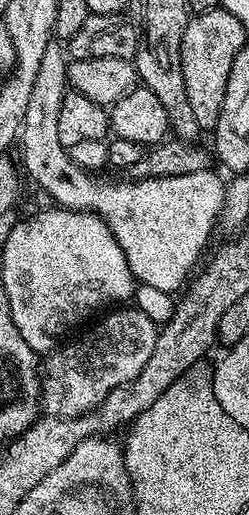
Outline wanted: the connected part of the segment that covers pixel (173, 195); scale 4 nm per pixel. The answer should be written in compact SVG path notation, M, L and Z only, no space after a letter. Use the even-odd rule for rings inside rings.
M50 41L47 49L44 50L38 74L35 76L34 88L31 89L30 100L27 101L19 132L23 165L28 175L37 183L36 186L48 193L52 202L69 210L92 211L94 215L104 220L120 248L123 249L134 280L167 293L176 292L175 289L181 285L183 287L196 268L195 263L202 255L213 227L215 231L220 220L226 184L211 169L183 174L180 177L127 179L124 180L125 183L101 181L98 176L81 170L81 167L71 161L67 149L59 141L59 108L67 93L66 69L69 64L64 48L59 46L61 45L58 42Z

